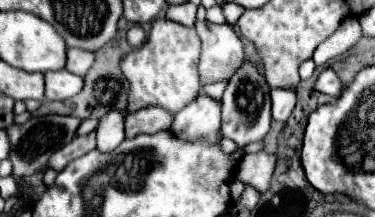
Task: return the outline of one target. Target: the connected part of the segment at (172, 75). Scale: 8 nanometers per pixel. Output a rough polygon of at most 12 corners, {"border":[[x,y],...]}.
{"border":[[157,18],[127,54],[129,110],[197,98],[195,28]]}

